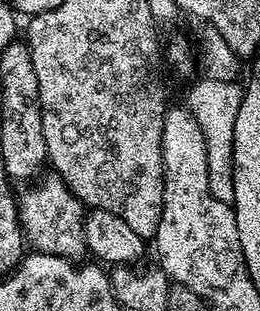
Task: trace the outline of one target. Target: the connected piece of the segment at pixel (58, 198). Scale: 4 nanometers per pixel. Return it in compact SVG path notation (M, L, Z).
M51 172L48 175L40 186L18 195L17 207L19 223L23 226L23 237L32 251L79 260L87 250L83 235L85 207L58 174Z

